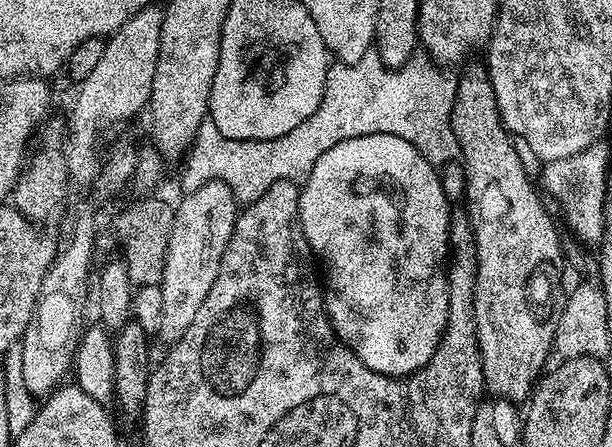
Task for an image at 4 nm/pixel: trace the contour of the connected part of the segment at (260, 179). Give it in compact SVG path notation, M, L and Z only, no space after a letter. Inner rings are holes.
M373 50L358 58L358 62L353 64L333 63L326 74L326 86L322 102L318 102L318 110L314 110L314 114L310 114L306 122L294 126L290 134L282 134L282 138L273 140L226 138L226 134L222 134L209 118L198 130L188 155L182 161L184 169L180 172L180 184L184 187L183 191L190 193L198 190L198 186L206 182L221 180L223 184L230 186L237 201L247 206L262 198L262 194L266 194L266 190L270 190L274 182L279 180L296 182L307 177L314 162L322 158L322 154L326 154L330 146L338 146L338 142L346 138L358 138L362 134L394 134L398 138L406 138L410 146L420 151L422 158L426 158L434 165L453 163L460 155L458 138L452 129L452 104L456 101L456 80L444 72L447 71L424 54L413 55L412 59L407 60L400 68L387 68L380 60L379 54Z

